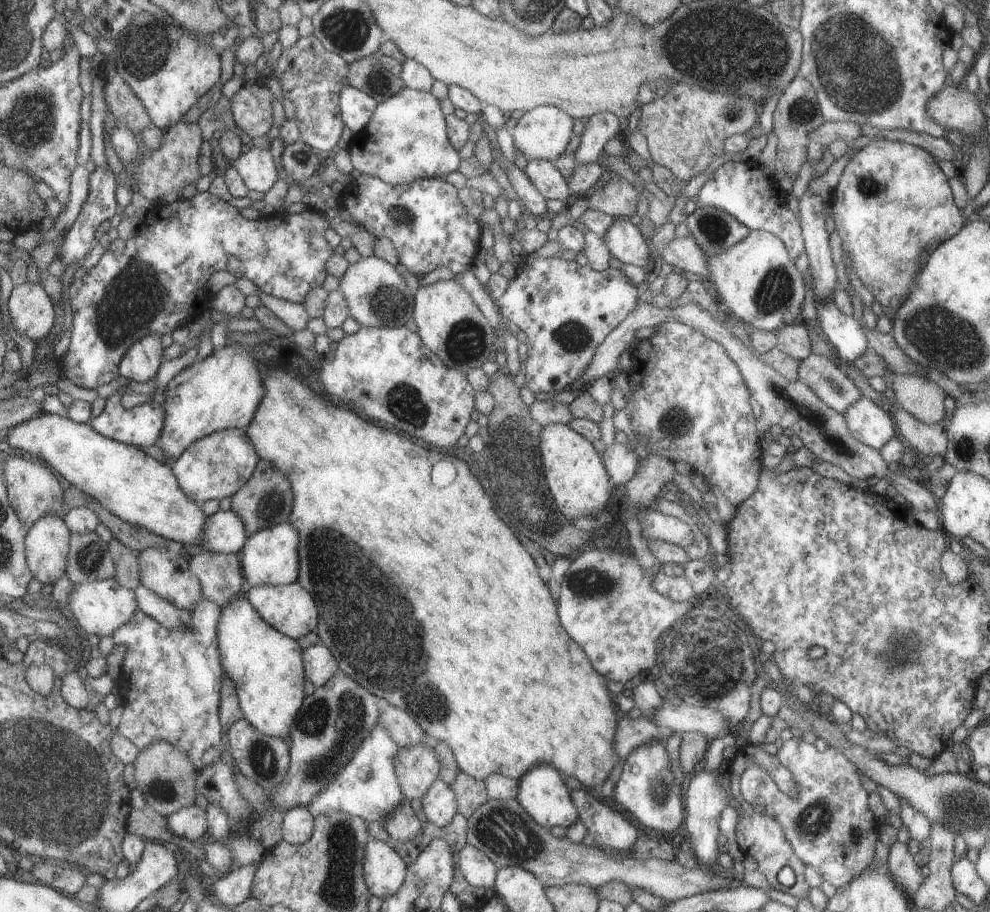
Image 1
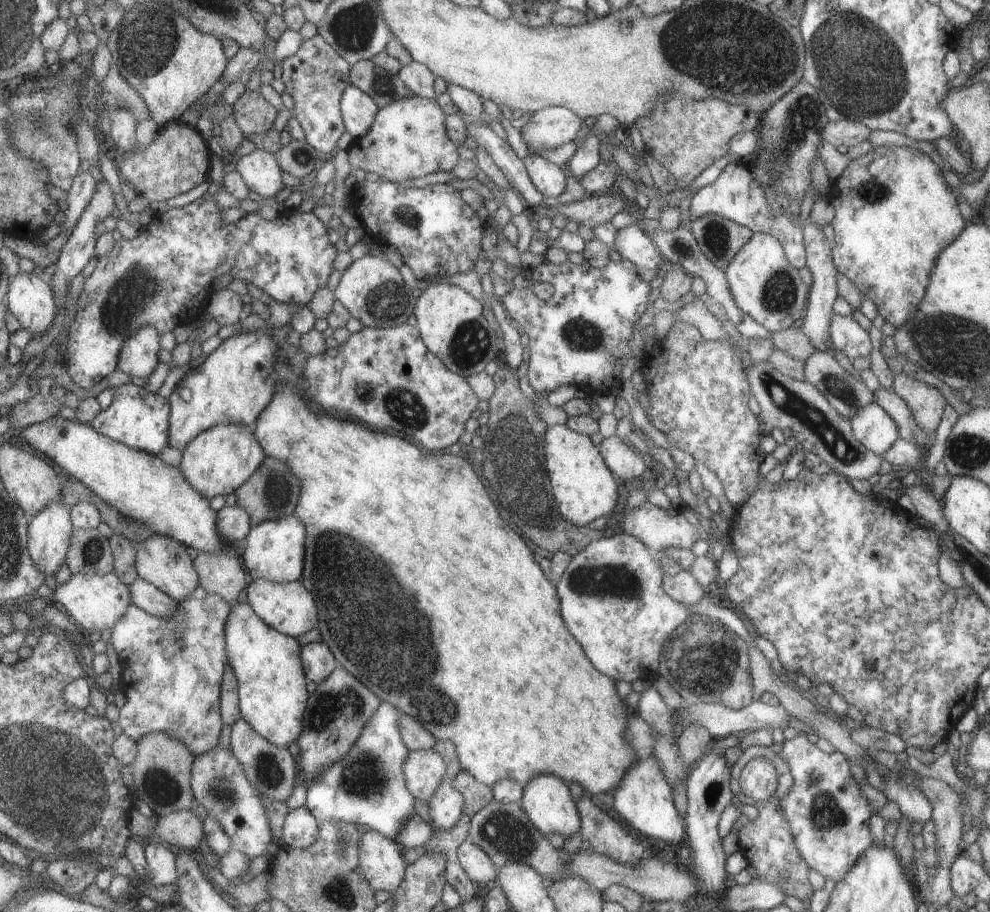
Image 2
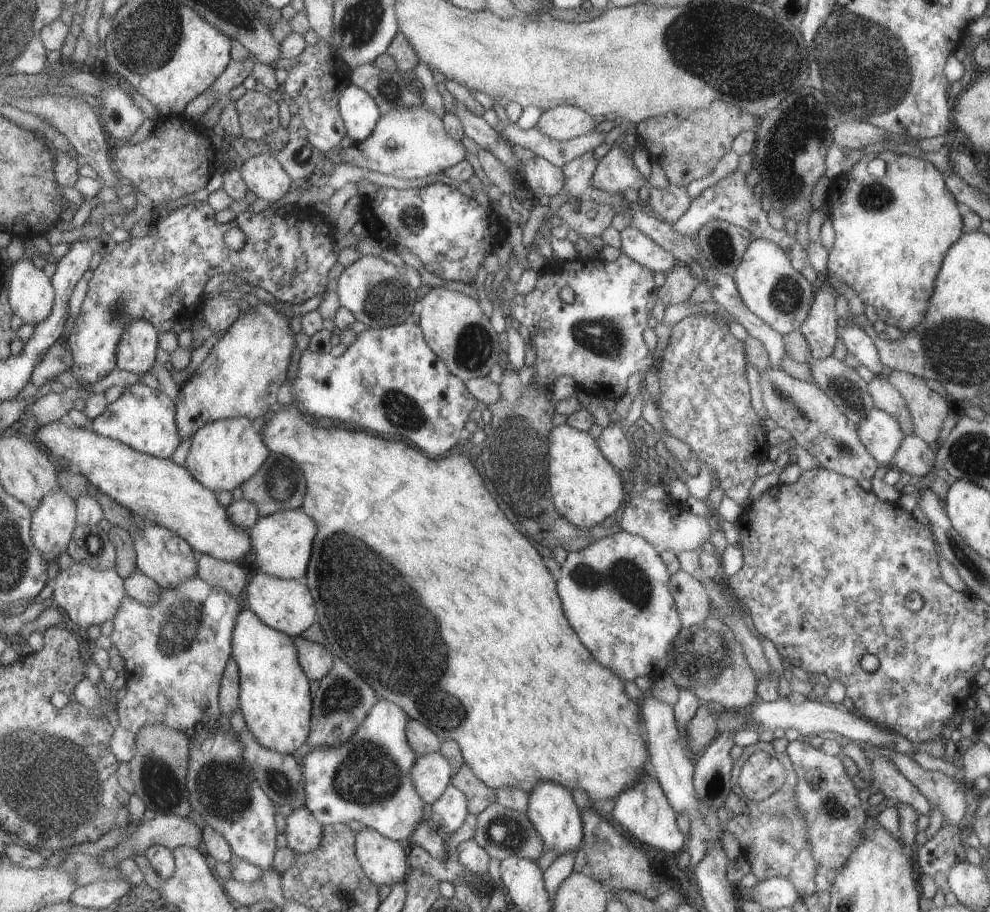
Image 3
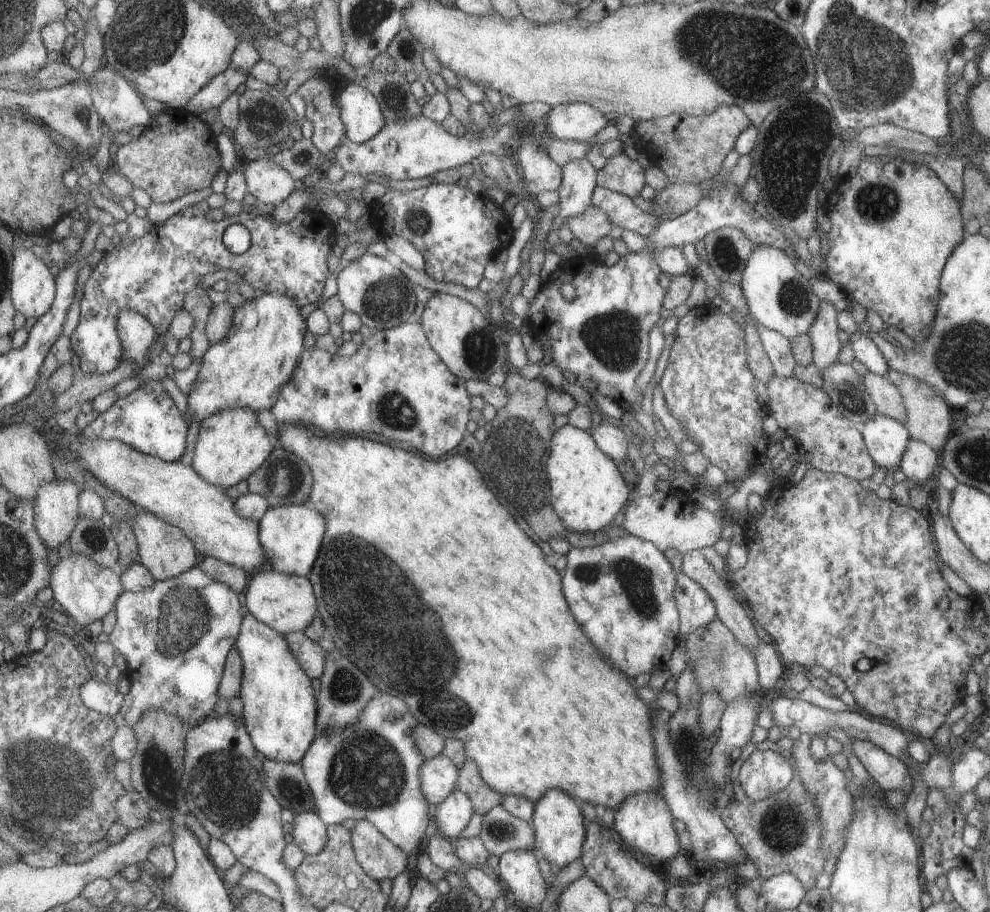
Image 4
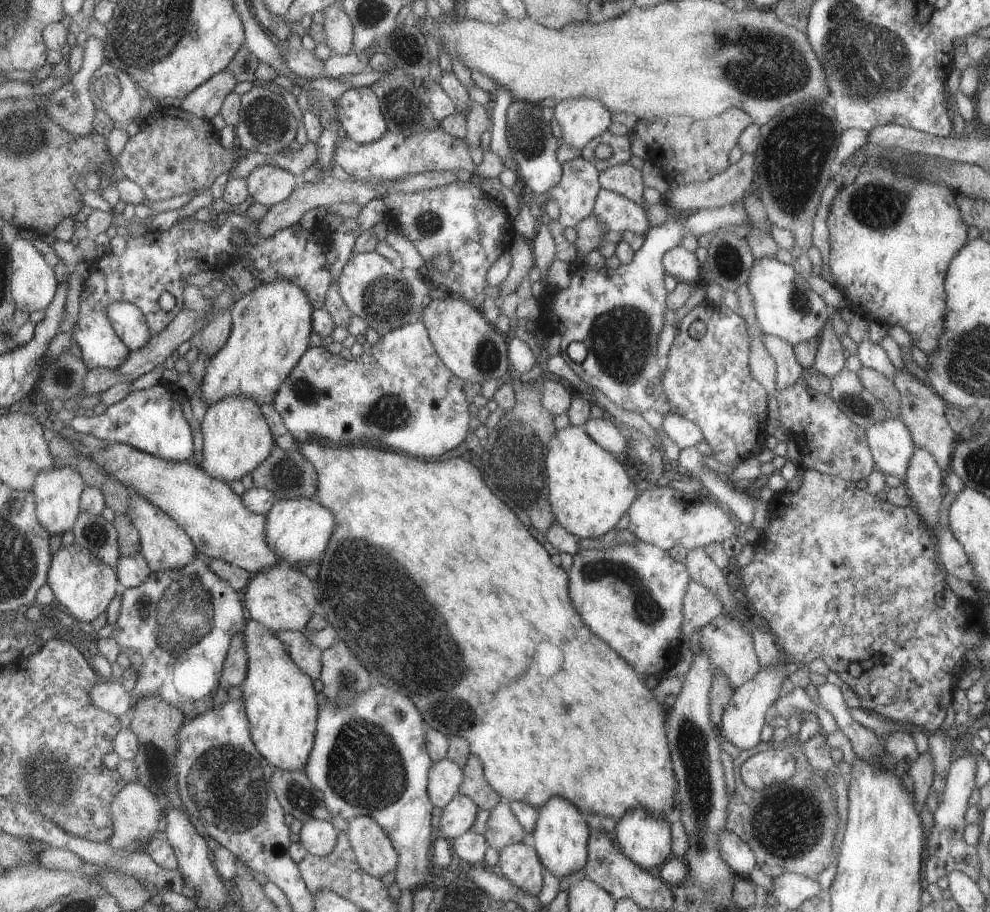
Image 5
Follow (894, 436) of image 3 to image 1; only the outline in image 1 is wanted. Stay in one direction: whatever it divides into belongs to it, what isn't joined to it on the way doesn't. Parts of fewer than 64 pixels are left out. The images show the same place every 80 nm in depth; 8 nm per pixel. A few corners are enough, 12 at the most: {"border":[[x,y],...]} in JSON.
{"border":[[863,395],[843,418],[851,436],[878,450],[897,436],[891,414]]}

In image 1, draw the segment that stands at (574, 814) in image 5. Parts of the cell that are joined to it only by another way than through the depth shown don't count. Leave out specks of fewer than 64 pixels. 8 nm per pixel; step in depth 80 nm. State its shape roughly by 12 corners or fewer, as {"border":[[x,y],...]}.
{"border":[[529,767],[517,802],[542,827],[567,828],[578,814],[560,772]]}

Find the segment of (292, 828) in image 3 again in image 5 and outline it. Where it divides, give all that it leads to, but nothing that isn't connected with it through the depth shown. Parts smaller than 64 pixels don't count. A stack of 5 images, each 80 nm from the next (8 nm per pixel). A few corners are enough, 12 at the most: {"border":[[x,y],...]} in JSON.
{"border":[[325,820],[301,824],[298,842],[309,855],[327,856],[337,830]]}

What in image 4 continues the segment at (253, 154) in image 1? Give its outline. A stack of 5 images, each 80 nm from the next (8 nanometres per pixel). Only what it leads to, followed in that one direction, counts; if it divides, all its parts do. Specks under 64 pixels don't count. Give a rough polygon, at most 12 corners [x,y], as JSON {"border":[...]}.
{"border":[[272,158],[246,162],[248,193],[265,205],[299,185]]}

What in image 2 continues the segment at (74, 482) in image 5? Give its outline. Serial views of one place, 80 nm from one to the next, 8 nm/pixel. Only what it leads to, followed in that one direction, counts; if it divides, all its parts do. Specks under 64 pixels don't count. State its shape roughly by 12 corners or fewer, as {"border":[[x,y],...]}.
{"border":[[65,502],[31,518],[29,552],[45,576],[67,557],[73,530]]}

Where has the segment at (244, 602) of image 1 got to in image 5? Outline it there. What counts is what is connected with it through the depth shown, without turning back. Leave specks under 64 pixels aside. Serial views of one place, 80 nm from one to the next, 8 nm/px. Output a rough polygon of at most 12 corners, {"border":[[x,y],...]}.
{"border":[[249,619],[240,690],[271,767],[303,771],[319,694],[273,631]]}

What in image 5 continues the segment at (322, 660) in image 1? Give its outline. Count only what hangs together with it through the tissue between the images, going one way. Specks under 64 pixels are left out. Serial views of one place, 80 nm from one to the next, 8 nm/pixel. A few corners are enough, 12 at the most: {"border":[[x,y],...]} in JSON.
{"border":[[275,630],[293,664],[320,678],[321,651],[299,631]]}

